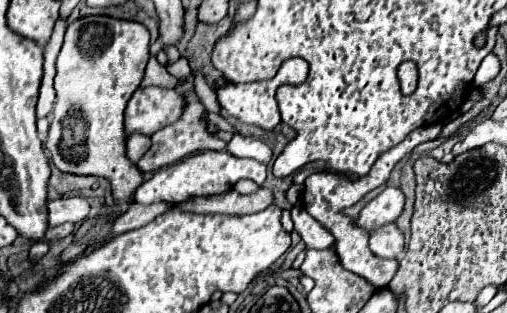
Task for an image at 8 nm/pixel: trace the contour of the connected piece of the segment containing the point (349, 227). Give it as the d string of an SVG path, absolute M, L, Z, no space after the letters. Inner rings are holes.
M422 126L422 128L414 130L414 132L410 132L410 134L406 136L406 140L404 140L400 146L392 148L392 152L384 152L384 154L376 160L376 164L372 166L372 170L370 170L368 176L362 176L362 178L358 178L356 182L350 182L350 180L346 180L346 178L334 176L334 174L330 174L330 172L318 172L318 174L308 176L308 180L306 180L306 184L304 184L304 194L302 194L304 208L306 208L306 212L308 212L312 218L316 218L316 220L318 220L326 230L330 230L330 234L336 238L336 252L338 252L338 258L340 258L342 266L344 266L346 270L350 270L350 272L362 276L364 280L370 280L370 284L372 284L374 288L378 288L378 290L380 290L380 288L386 288L386 286L390 284L390 280L394 278L394 274L396 274L396 270L398 270L398 260L386 260L386 258L374 256L374 254L370 252L370 248L368 248L368 234L366 234L364 230L360 230L352 218L344 216L342 210L348 208L348 206L352 206L352 204L356 204L356 202L358 202L364 194L368 194L370 190L382 186L382 184L388 180L390 170L394 168L394 164L396 164L398 160L402 160L406 154L410 154L418 144L428 142L428 140L436 140L436 138L440 136L440 130L442 130L442 126Z

